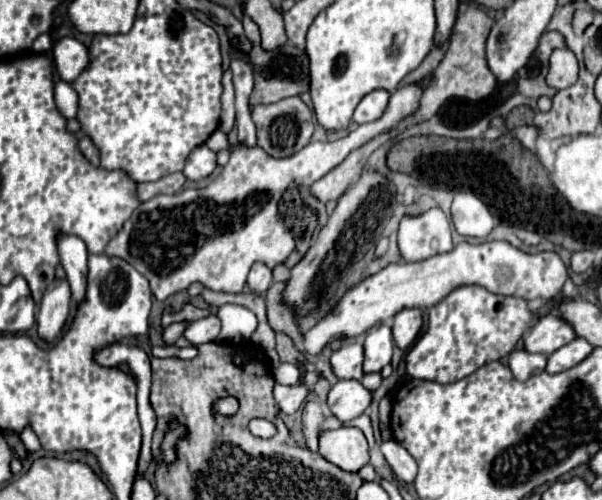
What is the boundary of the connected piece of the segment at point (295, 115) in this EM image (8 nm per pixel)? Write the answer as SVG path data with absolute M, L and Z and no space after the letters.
M288 97L270 105L256 105L252 109L252 119L258 129L258 145L272 157L290 157L298 153L310 143L310 137L314 133L312 113L300 97Z

